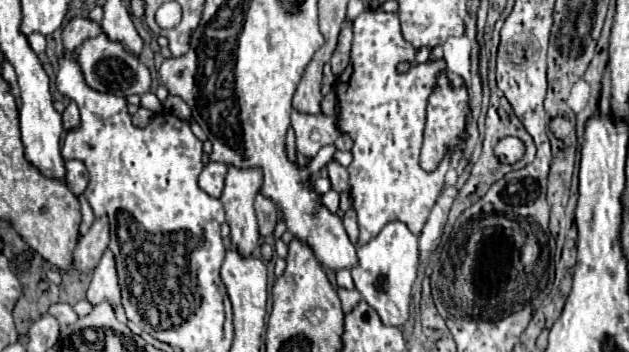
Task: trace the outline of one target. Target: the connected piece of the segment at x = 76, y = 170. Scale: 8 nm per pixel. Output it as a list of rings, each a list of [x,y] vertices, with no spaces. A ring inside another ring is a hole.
[[[68,160],[66,162],[66,186],[80,196],[86,186],[88,186],[88,176],[86,176],[86,166],[80,160]]]

